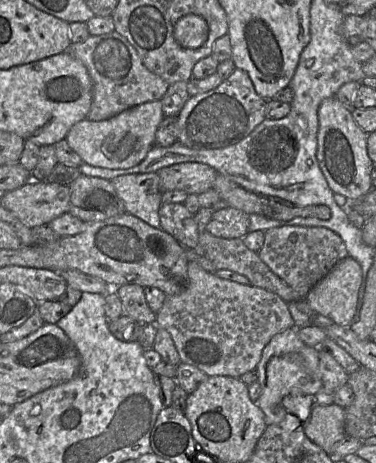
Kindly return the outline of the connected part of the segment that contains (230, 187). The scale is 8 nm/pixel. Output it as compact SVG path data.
M220 173L217 174L212 189L229 207L239 209L248 215L258 214L278 221L288 221L298 216L327 220L331 215L329 207L325 205L301 207L279 197L256 194L244 189Z

